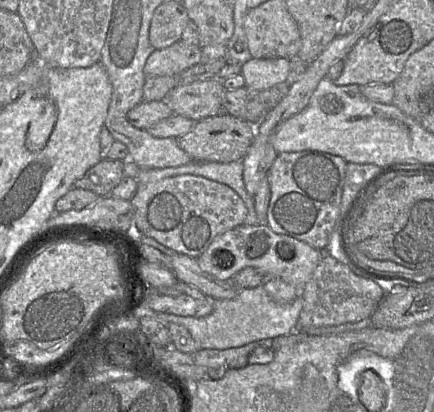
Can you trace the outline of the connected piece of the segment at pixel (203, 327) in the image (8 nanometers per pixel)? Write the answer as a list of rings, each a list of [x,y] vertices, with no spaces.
[[[260,285],[255,288],[238,289],[234,299],[213,300],[213,311],[204,317],[156,313],[155,319],[164,326],[171,323],[184,326],[201,349],[228,349],[292,333],[296,330],[302,308],[302,297],[297,297],[287,304],[280,304],[274,301]]]

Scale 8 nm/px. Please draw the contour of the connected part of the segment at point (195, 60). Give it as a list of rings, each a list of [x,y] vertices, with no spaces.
[[[177,41],[169,47],[154,50],[144,66],[146,76],[178,76],[201,62],[201,47]]]

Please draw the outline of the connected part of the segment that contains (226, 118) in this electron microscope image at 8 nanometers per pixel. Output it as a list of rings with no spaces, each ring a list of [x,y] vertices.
[[[225,112],[194,123],[193,128],[177,139],[192,161],[229,163],[242,160],[255,136],[255,127]]]

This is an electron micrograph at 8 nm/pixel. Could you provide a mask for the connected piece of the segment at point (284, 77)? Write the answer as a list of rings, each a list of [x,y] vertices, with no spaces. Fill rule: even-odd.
[[[251,58],[242,65],[245,86],[266,90],[292,79],[292,61],[285,58]]]

